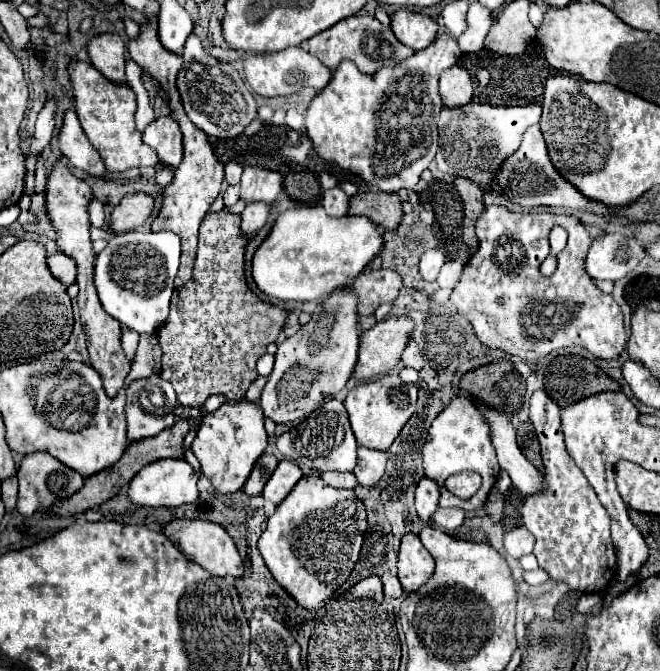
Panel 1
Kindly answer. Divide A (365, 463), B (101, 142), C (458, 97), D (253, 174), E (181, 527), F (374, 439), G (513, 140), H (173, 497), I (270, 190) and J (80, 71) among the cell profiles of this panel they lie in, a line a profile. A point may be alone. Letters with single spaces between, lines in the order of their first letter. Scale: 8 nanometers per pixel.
A
B J
C
D I
E
F
G
H

